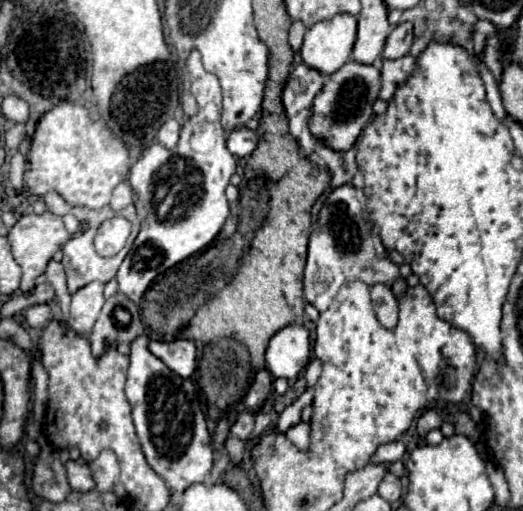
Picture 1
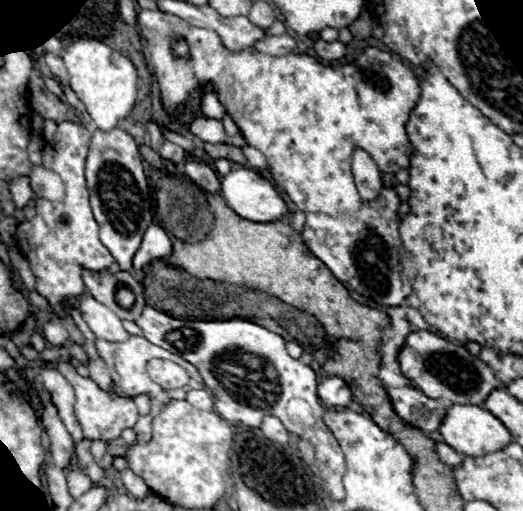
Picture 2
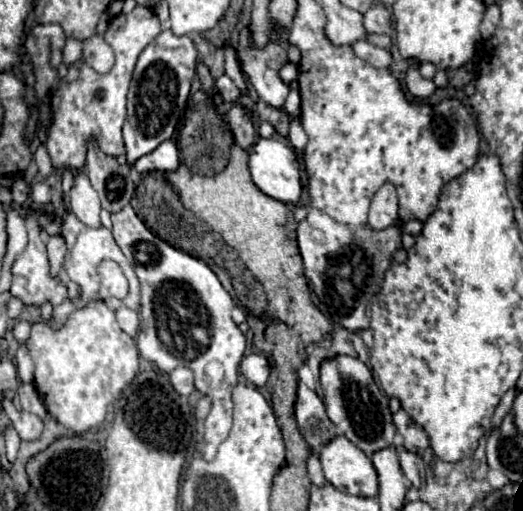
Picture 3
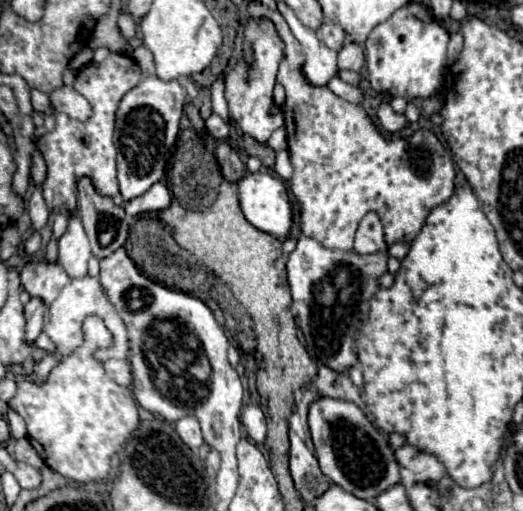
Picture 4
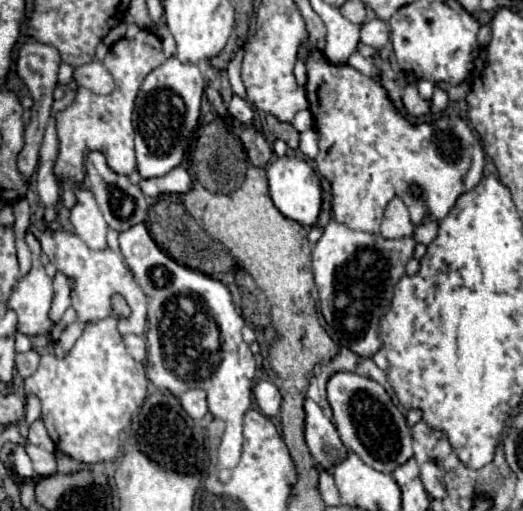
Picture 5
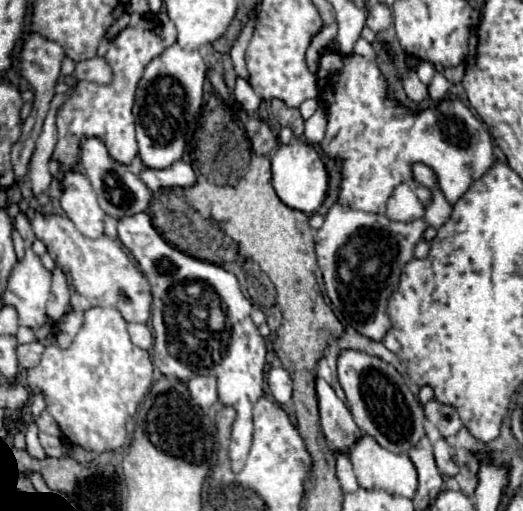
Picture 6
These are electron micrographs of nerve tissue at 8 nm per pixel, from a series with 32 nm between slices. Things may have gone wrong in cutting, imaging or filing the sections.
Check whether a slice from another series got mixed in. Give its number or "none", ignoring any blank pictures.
none

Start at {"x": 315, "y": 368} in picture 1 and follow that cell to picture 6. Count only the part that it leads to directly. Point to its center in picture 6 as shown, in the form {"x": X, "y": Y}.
{"x": 317, "y": 124}

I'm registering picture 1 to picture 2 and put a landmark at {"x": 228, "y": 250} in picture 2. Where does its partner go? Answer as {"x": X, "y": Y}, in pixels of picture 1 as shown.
{"x": 239, "y": 317}

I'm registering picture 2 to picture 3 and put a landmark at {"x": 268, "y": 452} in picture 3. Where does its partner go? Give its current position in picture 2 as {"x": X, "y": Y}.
{"x": 391, "y": 462}

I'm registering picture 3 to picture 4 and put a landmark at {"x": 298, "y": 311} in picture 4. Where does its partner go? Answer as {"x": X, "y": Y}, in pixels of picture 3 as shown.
{"x": 310, "y": 277}

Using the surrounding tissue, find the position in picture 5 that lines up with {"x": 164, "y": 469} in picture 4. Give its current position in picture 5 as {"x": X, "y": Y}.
{"x": 165, "y": 442}

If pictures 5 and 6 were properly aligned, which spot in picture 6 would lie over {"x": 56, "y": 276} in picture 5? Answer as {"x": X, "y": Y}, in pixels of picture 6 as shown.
{"x": 53, "y": 266}

